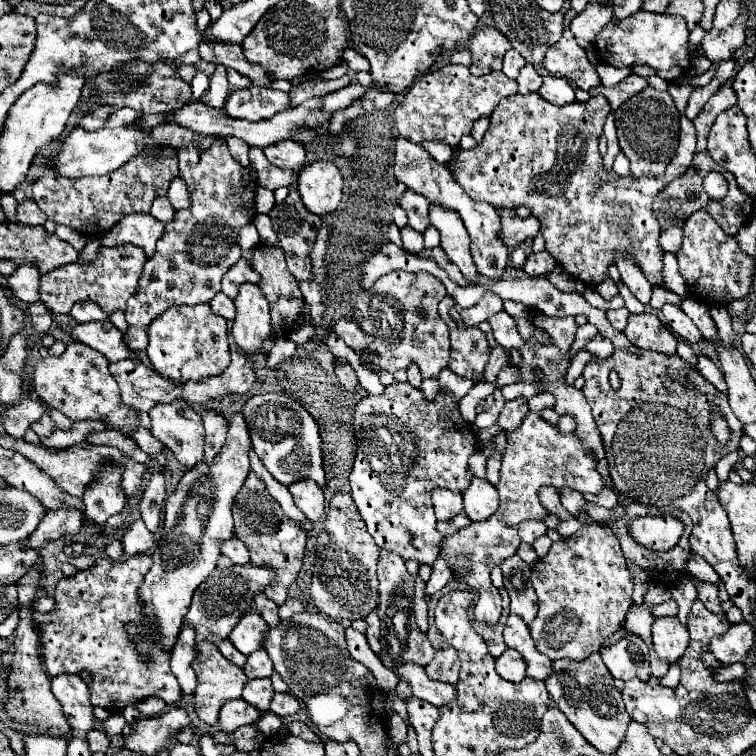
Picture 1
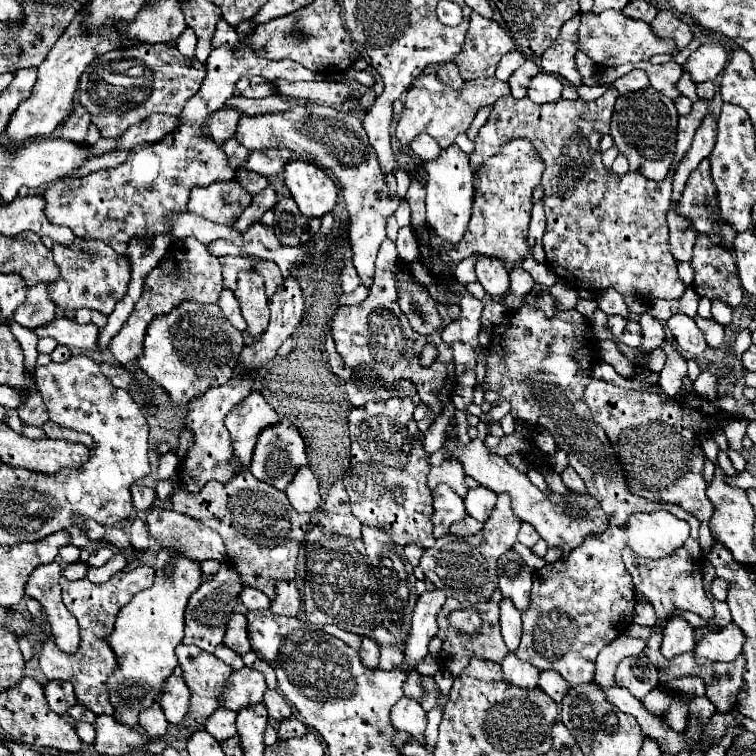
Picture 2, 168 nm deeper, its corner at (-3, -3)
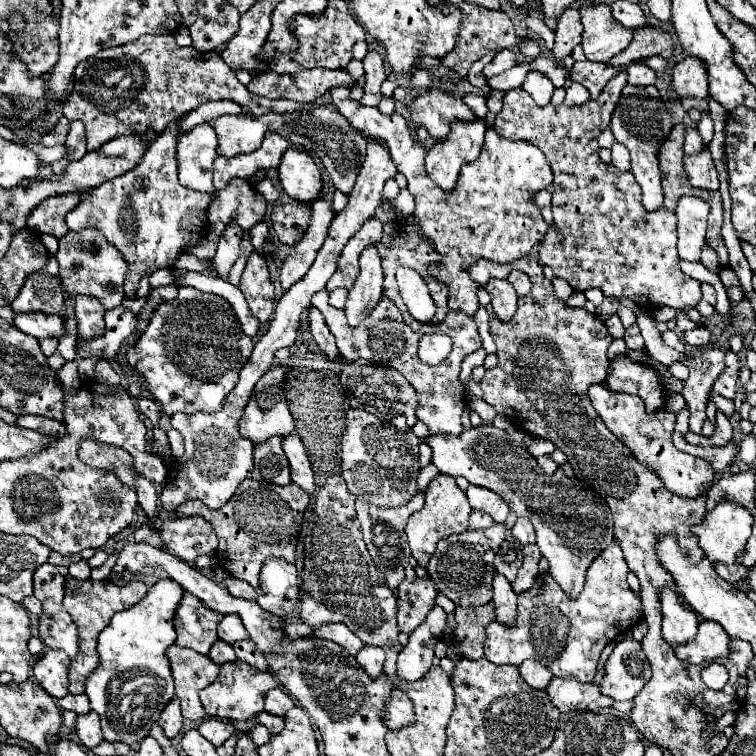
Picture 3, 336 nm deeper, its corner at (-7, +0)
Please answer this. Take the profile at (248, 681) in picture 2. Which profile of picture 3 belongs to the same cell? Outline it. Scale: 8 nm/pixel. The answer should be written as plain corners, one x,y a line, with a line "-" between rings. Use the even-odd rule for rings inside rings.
237,660
233,664
221,664
219,676
215,678
213,684
209,684
207,688
203,688
199,692
199,698
203,700
203,708
207,710
209,716
223,718
223,720
233,720
233,722
241,722
241,720
251,720
259,712
263,712
265,694
271,688
275,688
275,686
279,686
279,682
275,680
273,674
259,672
253,666

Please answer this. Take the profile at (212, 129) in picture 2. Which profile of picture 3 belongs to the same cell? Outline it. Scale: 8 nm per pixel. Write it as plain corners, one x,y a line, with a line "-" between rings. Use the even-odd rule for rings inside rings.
199,124
195,126
193,130
185,132
181,138
179,138
179,144
177,144
177,158
179,158
179,182
187,188
193,188
193,190
201,190
201,192
215,192
213,188
213,162
215,158
219,156
215,152
217,148
217,136
215,136
215,130
211,128
211,124

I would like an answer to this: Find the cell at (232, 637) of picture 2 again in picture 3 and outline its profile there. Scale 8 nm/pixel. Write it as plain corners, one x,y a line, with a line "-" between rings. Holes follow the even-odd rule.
235,614
223,616
223,620
219,622
217,630
219,630
219,638
223,642
229,642
229,644
235,644
235,642
247,638
247,630
243,628
243,622

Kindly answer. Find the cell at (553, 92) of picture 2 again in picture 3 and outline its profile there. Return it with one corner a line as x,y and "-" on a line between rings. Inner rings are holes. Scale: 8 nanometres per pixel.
529,72
527,78
525,78
525,82
521,84
521,88
525,92
529,92
539,106
549,104
551,96
555,92
555,86
551,84
551,80
547,76
543,76
541,72

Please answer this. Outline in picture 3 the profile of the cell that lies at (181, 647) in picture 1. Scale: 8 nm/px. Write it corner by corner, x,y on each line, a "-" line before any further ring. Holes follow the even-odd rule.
173,696
171,702
167,704
167,708
161,712
161,718
159,718
159,724
165,732
165,736
173,738
179,734
181,726
183,726
183,714
181,714
181,708
179,708
179,698

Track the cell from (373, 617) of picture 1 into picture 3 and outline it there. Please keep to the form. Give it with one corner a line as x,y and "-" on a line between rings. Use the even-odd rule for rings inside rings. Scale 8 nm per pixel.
365,644
365,646
357,652
355,658
359,660
359,666
361,666
371,678
375,678
375,676
379,676
381,670
383,670
385,652
383,652
383,648
379,648
379,646
367,646
367,644

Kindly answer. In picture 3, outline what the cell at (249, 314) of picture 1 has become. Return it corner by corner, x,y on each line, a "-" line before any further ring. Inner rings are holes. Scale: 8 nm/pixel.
253,252
241,274
239,288
251,308
251,314
263,324
269,322
275,308
275,286
269,280
269,268
263,256

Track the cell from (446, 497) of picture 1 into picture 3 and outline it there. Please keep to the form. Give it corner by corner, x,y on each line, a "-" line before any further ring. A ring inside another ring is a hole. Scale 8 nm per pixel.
439,474
435,476
429,486
427,486
427,496
425,496
425,506
409,516
409,522
405,526
405,534
407,534
407,542
411,548
413,558
417,560
419,566
427,566
431,554
435,552
435,546
441,538
449,538
451,534
459,534
463,530
467,530
467,520
471,514
471,506
467,502
465,492
455,484
455,478
447,476
447,474

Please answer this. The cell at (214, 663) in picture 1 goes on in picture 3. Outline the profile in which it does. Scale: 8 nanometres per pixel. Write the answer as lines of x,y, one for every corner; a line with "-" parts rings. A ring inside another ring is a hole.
177,644
167,648
175,678
175,694
181,700
181,712
187,720
205,720
207,712
199,700
199,690
211,684
219,672
209,656
203,656
189,648
179,648

